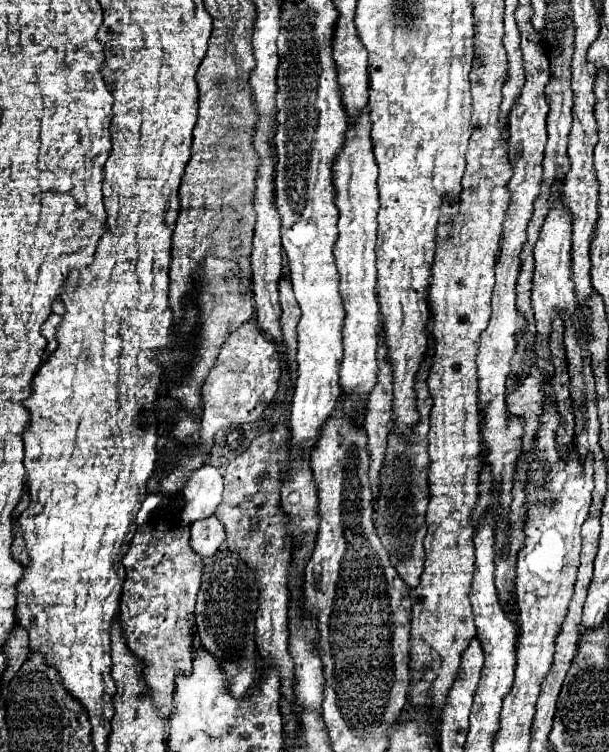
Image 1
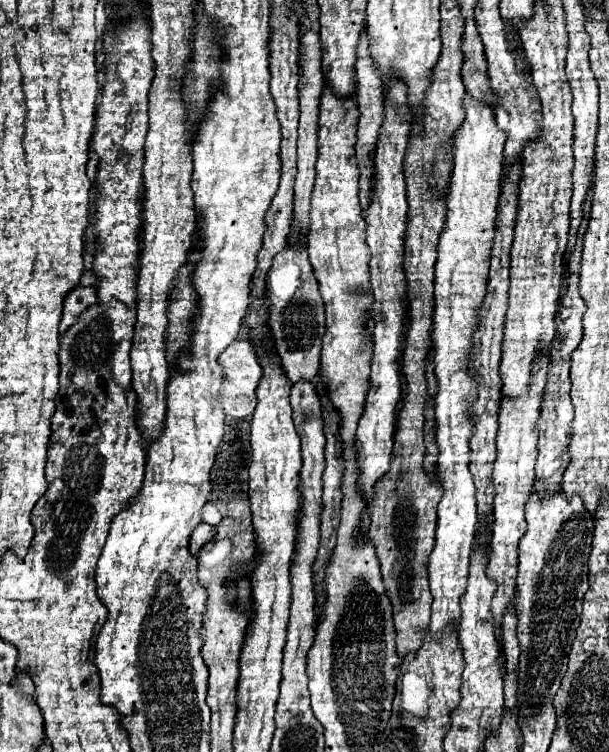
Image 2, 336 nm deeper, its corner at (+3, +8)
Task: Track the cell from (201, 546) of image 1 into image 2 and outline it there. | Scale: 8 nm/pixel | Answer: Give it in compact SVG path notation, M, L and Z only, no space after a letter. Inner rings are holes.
M198 524L196 528L194 528L194 532L190 534L190 552L192 552L192 556L198 556L198 552L200 552L200 548L210 540L210 538L214 538L214 534L216 534L216 528L214 526L210 526L210 524Z

